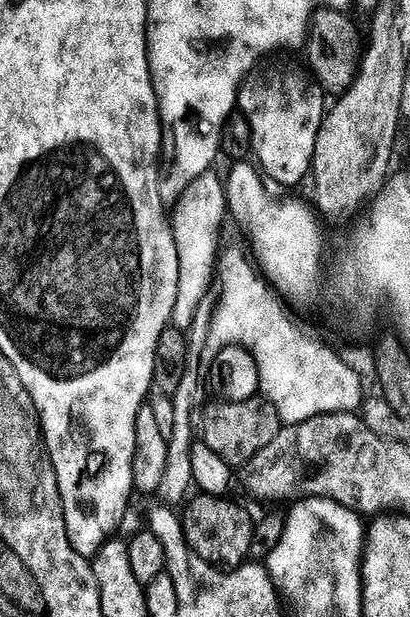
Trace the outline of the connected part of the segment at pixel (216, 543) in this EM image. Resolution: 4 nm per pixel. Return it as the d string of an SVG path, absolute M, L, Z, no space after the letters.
M198 493L185 504L184 517L180 519L183 527L185 539L192 553L201 561L222 569L235 569L249 560L256 534L256 525L252 519L249 510L243 506L240 507L228 500L229 498L217 495L207 495Z

